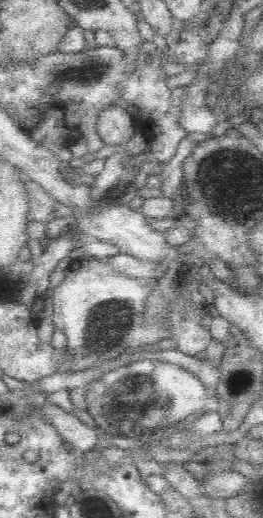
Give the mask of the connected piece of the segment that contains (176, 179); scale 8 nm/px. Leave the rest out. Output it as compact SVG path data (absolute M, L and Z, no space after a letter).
M173 156L167 164L163 164L161 174L157 176L141 176L139 174L139 196L143 200L153 198L173 198L177 196L177 190L183 184L183 158Z

